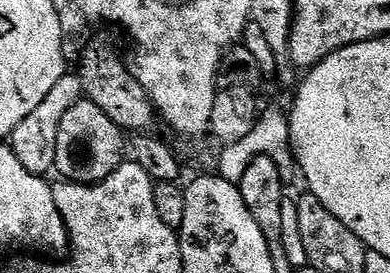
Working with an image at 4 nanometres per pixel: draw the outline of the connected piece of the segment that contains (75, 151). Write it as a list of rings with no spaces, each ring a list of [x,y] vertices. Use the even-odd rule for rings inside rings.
[[[80,98],[67,109],[62,119],[56,122],[56,140],[54,168],[62,180],[70,183],[101,183],[126,158],[127,139],[121,128],[99,109],[90,99]]]

